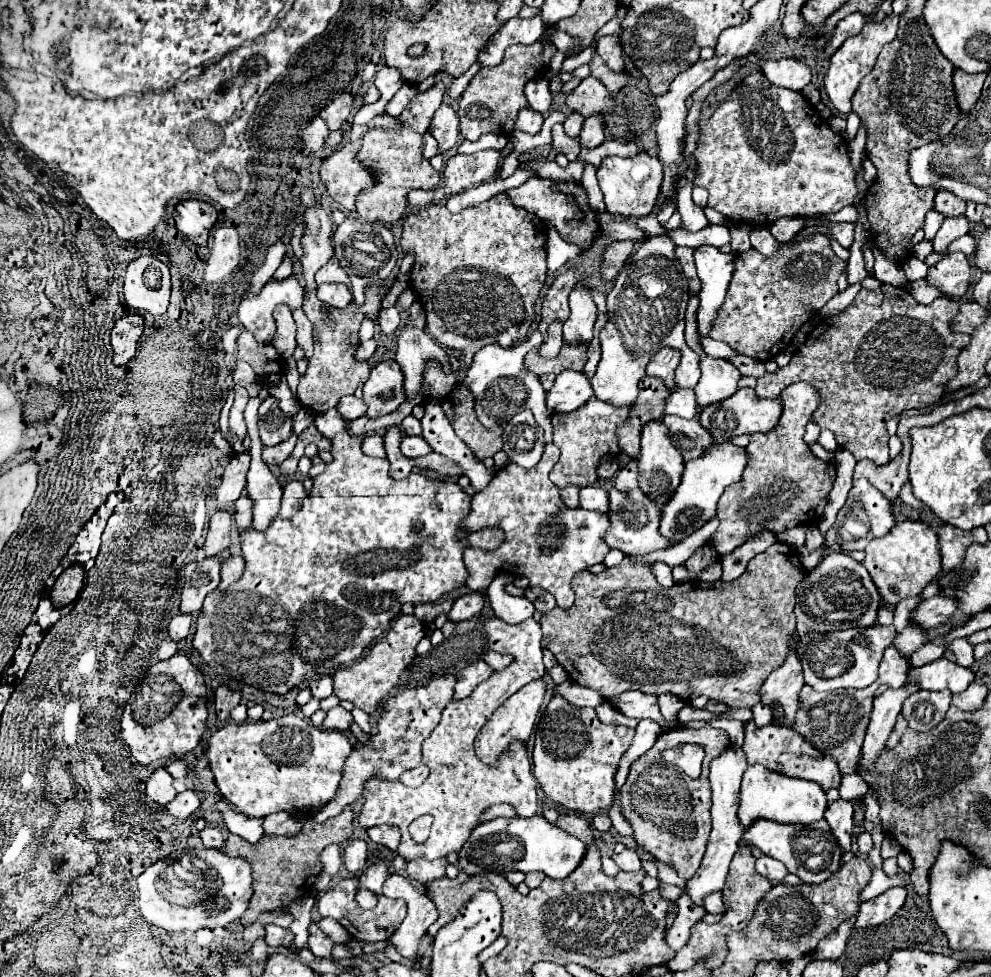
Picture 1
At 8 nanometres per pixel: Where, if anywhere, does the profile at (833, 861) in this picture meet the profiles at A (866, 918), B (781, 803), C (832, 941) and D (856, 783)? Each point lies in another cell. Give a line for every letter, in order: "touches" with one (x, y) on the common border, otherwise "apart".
A: apart
B: touches (784, 823)
C: apart
D: apart

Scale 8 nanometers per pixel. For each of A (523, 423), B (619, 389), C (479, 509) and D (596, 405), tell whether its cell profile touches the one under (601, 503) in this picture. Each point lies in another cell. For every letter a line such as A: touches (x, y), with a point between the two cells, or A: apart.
A: apart
B: apart
C: touches (593, 510)
D: touches (589, 485)

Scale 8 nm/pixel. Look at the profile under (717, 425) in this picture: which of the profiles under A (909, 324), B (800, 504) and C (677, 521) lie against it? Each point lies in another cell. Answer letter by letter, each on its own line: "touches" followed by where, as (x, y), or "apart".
A: touches (762, 397)
B: touches (777, 420)
C: touches (723, 440)

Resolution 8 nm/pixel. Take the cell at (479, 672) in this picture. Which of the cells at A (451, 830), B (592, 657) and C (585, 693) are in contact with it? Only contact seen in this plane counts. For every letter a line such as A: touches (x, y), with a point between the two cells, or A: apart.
A: touches (475, 688)
B: apart
C: apart

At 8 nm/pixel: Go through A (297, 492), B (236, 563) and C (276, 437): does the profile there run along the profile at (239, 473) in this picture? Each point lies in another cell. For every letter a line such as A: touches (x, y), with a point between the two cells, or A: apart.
A: apart
B: apart
C: apart

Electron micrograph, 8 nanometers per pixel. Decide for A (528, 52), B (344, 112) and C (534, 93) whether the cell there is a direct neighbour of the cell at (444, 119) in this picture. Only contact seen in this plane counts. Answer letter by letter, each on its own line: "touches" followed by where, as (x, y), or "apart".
A: touches (459, 123)
B: apart
C: apart

